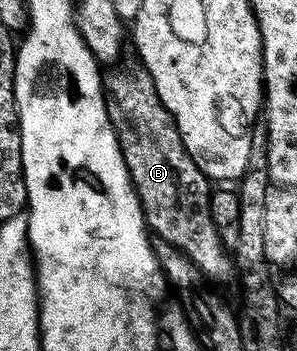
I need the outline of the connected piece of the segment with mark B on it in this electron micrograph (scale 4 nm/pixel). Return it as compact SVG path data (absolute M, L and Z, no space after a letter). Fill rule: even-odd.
M136 56L127 57L124 58L125 65L118 64L113 67L118 67L118 69L104 74L105 106L107 115L111 119L111 127L115 131L115 139L119 143L119 151L123 155L123 163L127 163L127 171L133 181L133 190L137 192L141 208L145 210L146 226L156 236L158 233L162 242L172 245L174 249L185 254L191 264L197 266L206 278L213 277L217 273L217 268L224 263L227 250L222 245L219 235L215 231L215 223L211 219L210 178L205 176L205 172L198 167L195 159L191 159L191 155L179 135L175 119L167 111L167 107L163 107L163 103L159 99L159 91L155 91L155 83L151 79L147 67L142 65Z

